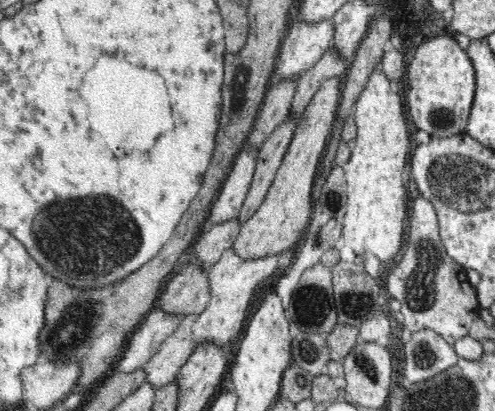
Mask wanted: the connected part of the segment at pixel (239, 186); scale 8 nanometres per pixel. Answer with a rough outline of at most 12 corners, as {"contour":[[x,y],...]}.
{"contour":[[260,148],[234,160],[201,232],[233,220],[251,186]]}

